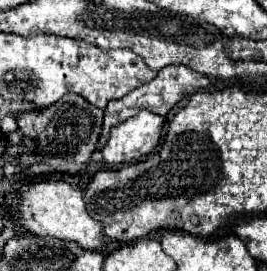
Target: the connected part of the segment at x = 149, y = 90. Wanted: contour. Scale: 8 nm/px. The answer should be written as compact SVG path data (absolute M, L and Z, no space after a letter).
M170 65L170 67L164 67L158 71L158 77L152 79L150 83L144 83L142 87L130 91L122 101L110 101L104 109L104 125L102 125L102 133L100 133L100 139L98 139L98 145L96 145L96 151L100 151L104 147L104 143L108 141L108 135L110 135L110 129L122 121L126 121L126 117L132 117L136 115L140 109L146 109L150 113L156 113L156 115L162 115L166 117L166 113L170 109L174 109L184 97L182 93L186 95L192 95L200 89L206 89L210 85L210 79L202 73L196 73L192 71L190 67L186 65Z

